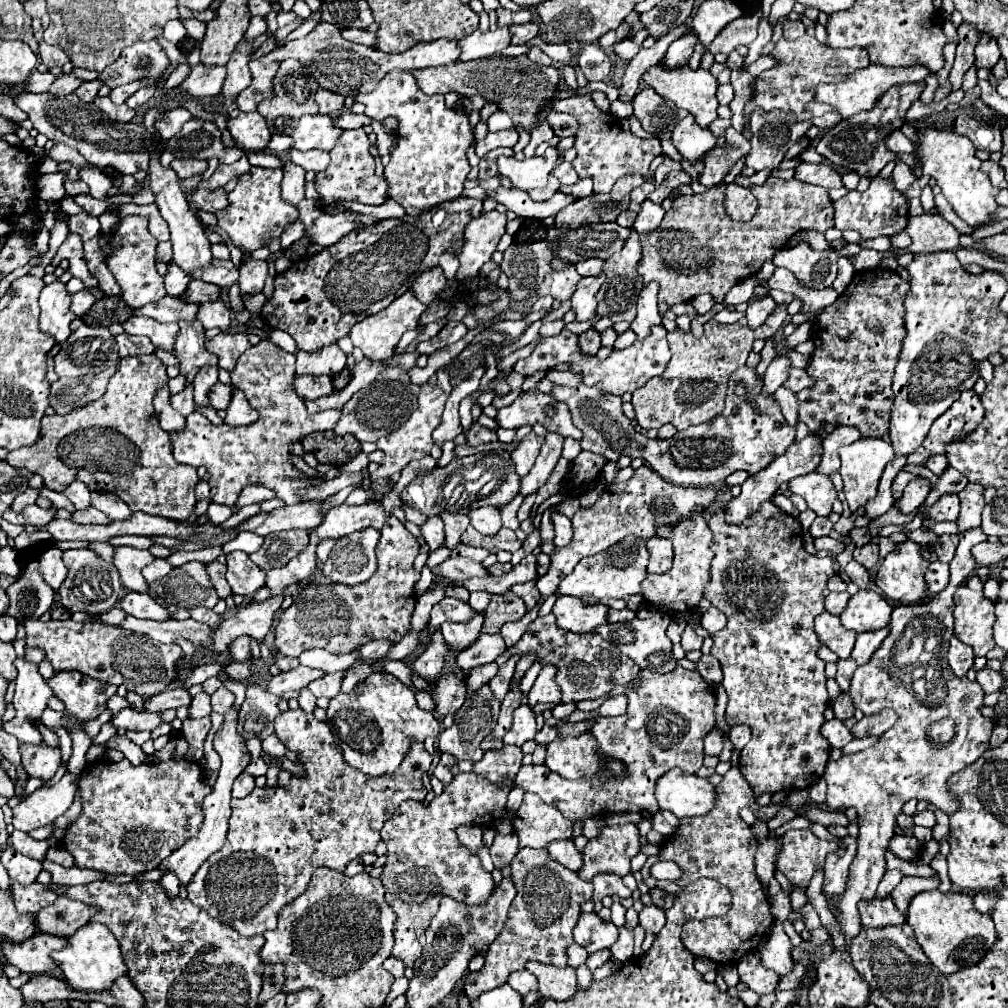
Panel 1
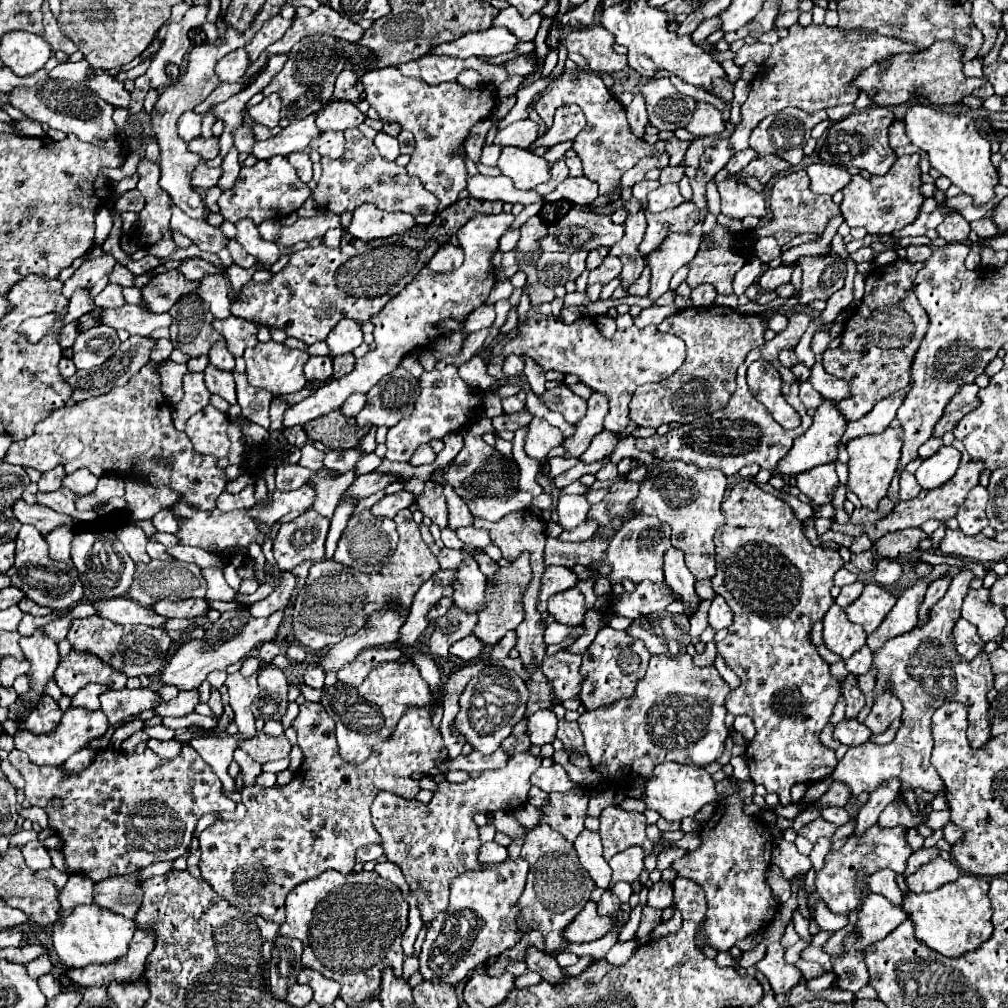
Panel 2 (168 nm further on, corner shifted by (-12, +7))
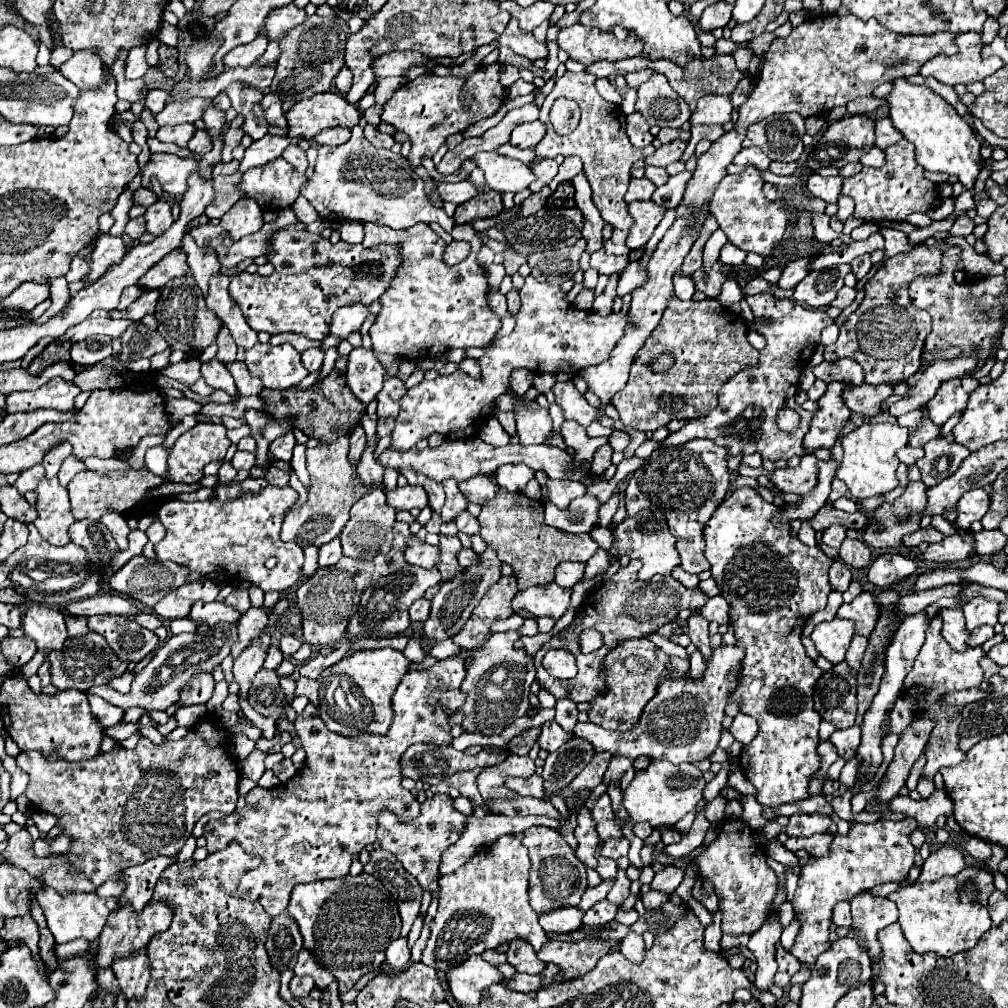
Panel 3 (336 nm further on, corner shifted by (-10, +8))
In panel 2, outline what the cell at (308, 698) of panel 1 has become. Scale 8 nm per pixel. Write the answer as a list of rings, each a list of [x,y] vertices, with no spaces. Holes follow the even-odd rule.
[[[310,663],[304,671],[304,683],[314,689],[322,689],[324,687],[324,669],[318,663]]]

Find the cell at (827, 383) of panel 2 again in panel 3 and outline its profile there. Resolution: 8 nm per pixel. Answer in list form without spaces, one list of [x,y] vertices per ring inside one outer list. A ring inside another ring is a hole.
[[[846,384],[846,388],[842,390],[842,398],[844,404],[852,410],[852,412],[860,412],[866,416],[876,416],[880,410],[880,404],[884,398],[888,398],[892,394],[890,386],[854,386],[854,384]]]

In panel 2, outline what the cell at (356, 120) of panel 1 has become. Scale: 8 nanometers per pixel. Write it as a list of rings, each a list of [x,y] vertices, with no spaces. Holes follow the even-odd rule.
[[[328,101],[316,113],[316,125],[320,131],[346,131],[358,127],[364,117],[366,115],[350,101]]]

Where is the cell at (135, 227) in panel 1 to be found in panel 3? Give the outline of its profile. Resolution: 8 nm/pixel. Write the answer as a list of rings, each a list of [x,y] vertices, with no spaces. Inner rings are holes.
[[[150,178],[150,190],[158,196],[158,200],[148,206],[144,218],[146,218],[146,230],[150,234],[164,234],[172,226],[172,214],[170,214],[170,202],[166,200],[166,192],[162,190],[160,182],[156,178]]]

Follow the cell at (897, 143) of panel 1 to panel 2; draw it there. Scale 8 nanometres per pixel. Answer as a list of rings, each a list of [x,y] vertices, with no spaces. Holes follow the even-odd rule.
[[[896,119],[896,121],[890,125],[890,129],[888,129],[888,141],[890,141],[890,147],[892,147],[892,149],[910,143],[910,139],[906,137],[906,131],[904,131],[904,125],[902,125],[900,119]]]

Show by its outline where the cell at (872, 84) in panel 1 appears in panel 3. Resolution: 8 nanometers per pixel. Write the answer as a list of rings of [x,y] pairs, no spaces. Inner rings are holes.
[[[968,32],[956,36],[956,46],[958,54],[954,56],[934,56],[928,60],[918,74],[922,76],[934,76],[942,84],[970,84],[976,80],[984,80],[986,76],[994,74],[1000,70],[1004,64],[1000,58],[992,56],[982,60],[980,50],[982,50],[982,38],[978,32]]]

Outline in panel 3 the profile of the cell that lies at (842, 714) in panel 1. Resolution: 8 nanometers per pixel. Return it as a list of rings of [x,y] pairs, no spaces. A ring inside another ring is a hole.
[[[840,662],[822,674],[816,684],[814,708],[836,728],[848,728],[856,716],[856,676],[848,664]]]

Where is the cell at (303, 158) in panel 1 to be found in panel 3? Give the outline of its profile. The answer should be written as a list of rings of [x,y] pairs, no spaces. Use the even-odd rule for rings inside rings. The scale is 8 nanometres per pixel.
[[[328,128],[324,132],[320,132],[314,142],[318,146],[340,146],[340,144],[346,144],[350,138],[350,130],[346,128]]]

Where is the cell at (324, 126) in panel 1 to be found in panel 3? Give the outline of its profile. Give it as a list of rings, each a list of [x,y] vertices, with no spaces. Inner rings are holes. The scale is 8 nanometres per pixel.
[[[266,134],[264,138],[252,142],[250,148],[246,148],[244,158],[240,160],[240,172],[246,172],[248,168],[254,168],[254,166],[264,166],[270,160],[276,160],[284,152],[284,148],[292,144],[300,144],[300,140],[302,136],[290,138],[290,136]]]

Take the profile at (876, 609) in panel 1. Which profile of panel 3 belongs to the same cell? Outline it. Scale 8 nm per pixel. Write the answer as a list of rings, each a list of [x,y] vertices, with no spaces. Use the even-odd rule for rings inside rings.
[[[860,592],[850,604],[842,604],[836,616],[852,620],[856,624],[856,634],[868,638],[876,628],[876,622],[880,616],[880,604],[876,602],[874,594]]]

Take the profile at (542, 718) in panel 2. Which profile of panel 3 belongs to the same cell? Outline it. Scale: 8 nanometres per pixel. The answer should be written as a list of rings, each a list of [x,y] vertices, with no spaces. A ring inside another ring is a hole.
[[[552,720],[552,722],[544,722],[544,724],[540,726],[540,736],[538,736],[536,744],[538,744],[542,750],[554,752],[554,750],[558,750],[558,748],[560,748],[566,740],[570,740],[570,738],[572,738],[572,734],[564,732],[564,730],[560,728],[560,724],[556,724],[556,722]]]

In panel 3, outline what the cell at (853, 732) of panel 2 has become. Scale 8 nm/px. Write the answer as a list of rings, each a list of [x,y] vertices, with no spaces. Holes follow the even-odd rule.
[[[854,724],[854,726],[850,726],[850,728],[836,730],[836,732],[830,736],[830,742],[836,746],[838,756],[842,756],[844,760],[850,760],[850,758],[856,754],[858,744],[860,744],[860,726]]]

